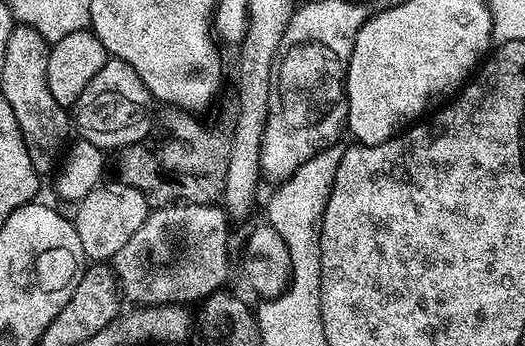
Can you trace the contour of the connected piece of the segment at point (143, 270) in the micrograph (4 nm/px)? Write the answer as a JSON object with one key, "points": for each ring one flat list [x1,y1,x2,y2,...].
{"points":[[195,202,163,205,163,208,150,210,145,223,117,251,111,259,112,269,120,281,120,290,135,305,190,303,206,300,218,292,229,273,229,227,230,220,226,210,216,204,197,204]]}

